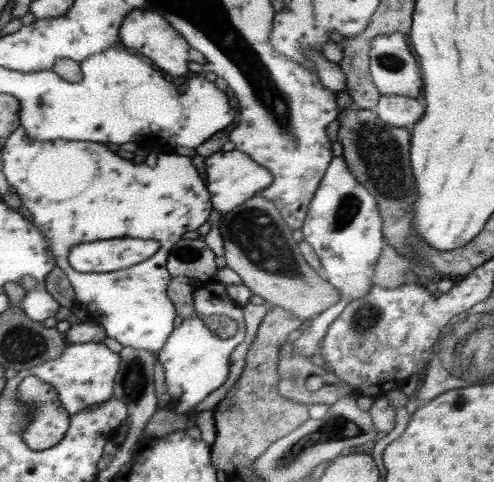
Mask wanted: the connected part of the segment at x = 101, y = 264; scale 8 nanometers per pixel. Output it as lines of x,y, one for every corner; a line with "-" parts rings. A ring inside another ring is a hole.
130,237
97,240
74,245
68,262
82,276
105,274
141,263
159,248
160,243
155,240

